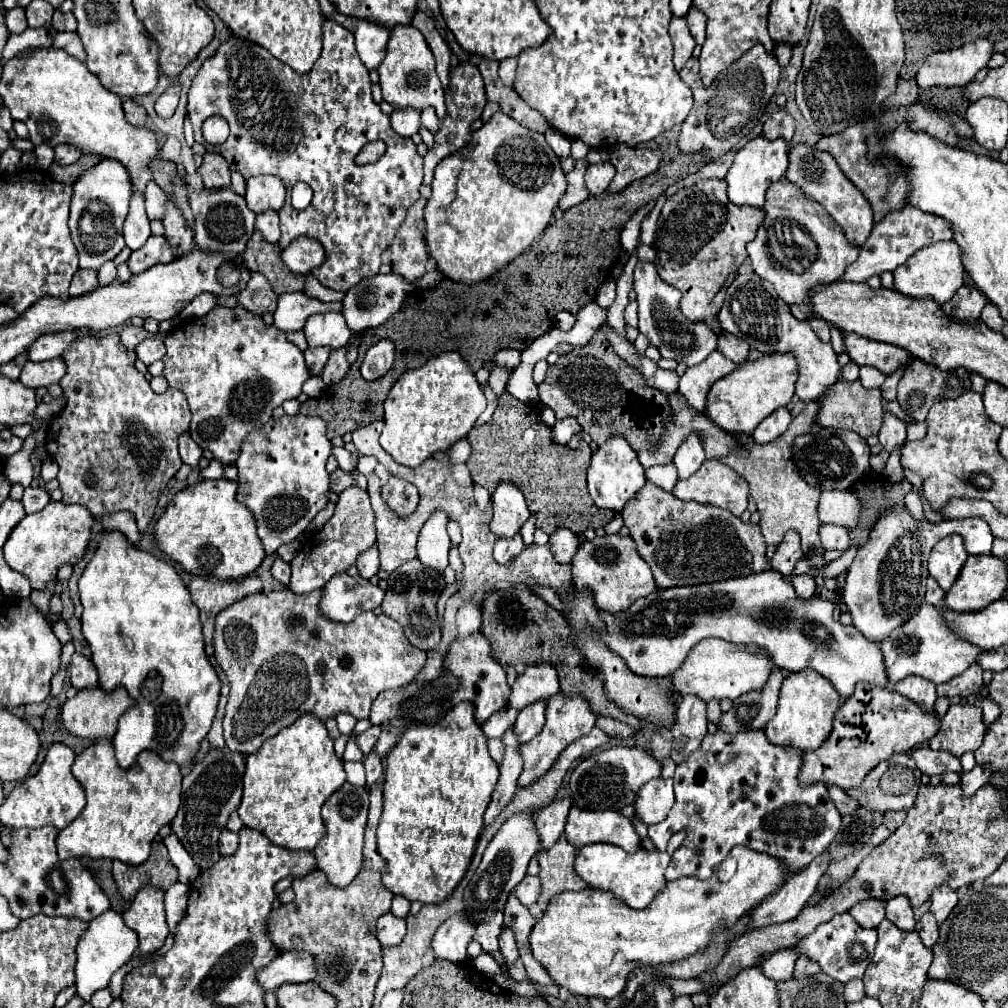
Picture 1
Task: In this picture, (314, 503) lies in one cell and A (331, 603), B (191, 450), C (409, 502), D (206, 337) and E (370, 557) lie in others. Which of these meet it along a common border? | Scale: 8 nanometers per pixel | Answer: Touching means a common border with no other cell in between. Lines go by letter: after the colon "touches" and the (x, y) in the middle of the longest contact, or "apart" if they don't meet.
A: apart
B: apart
C: apart
D: touches (247, 437)
E: apart

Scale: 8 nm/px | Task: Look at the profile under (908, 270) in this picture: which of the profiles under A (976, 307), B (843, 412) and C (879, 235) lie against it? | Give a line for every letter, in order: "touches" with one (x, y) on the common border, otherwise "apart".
A: touches (954, 296)
B: apart
C: touches (919, 249)

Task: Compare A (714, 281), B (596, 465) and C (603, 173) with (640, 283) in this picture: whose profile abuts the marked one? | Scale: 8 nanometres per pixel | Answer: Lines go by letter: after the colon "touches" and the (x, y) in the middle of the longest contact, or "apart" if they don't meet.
A: touches (679, 307)
B: apart
C: apart

